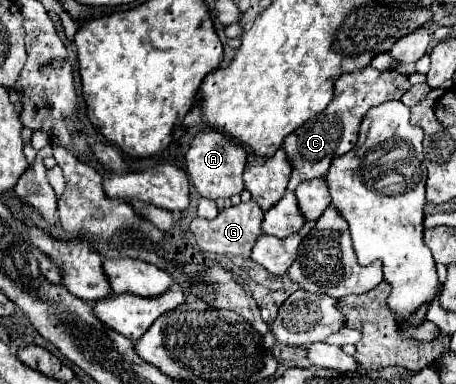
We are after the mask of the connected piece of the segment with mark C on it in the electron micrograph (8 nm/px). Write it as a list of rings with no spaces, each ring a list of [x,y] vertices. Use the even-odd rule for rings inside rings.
[[[370,65],[366,69],[358,69],[358,71],[338,77],[338,81],[334,83],[334,99],[320,113],[320,117],[306,121],[302,127],[298,127],[294,133],[290,133],[284,139],[282,149],[286,151],[288,161],[292,165],[288,189],[294,191],[298,187],[298,183],[302,183],[302,181],[324,177],[332,163],[332,157],[344,155],[356,145],[358,127],[360,127],[360,121],[366,115],[366,111],[372,109],[374,105],[380,105],[380,103],[386,103],[392,99],[400,99],[410,87],[412,85],[406,75],[402,75],[394,69],[376,71]]]

